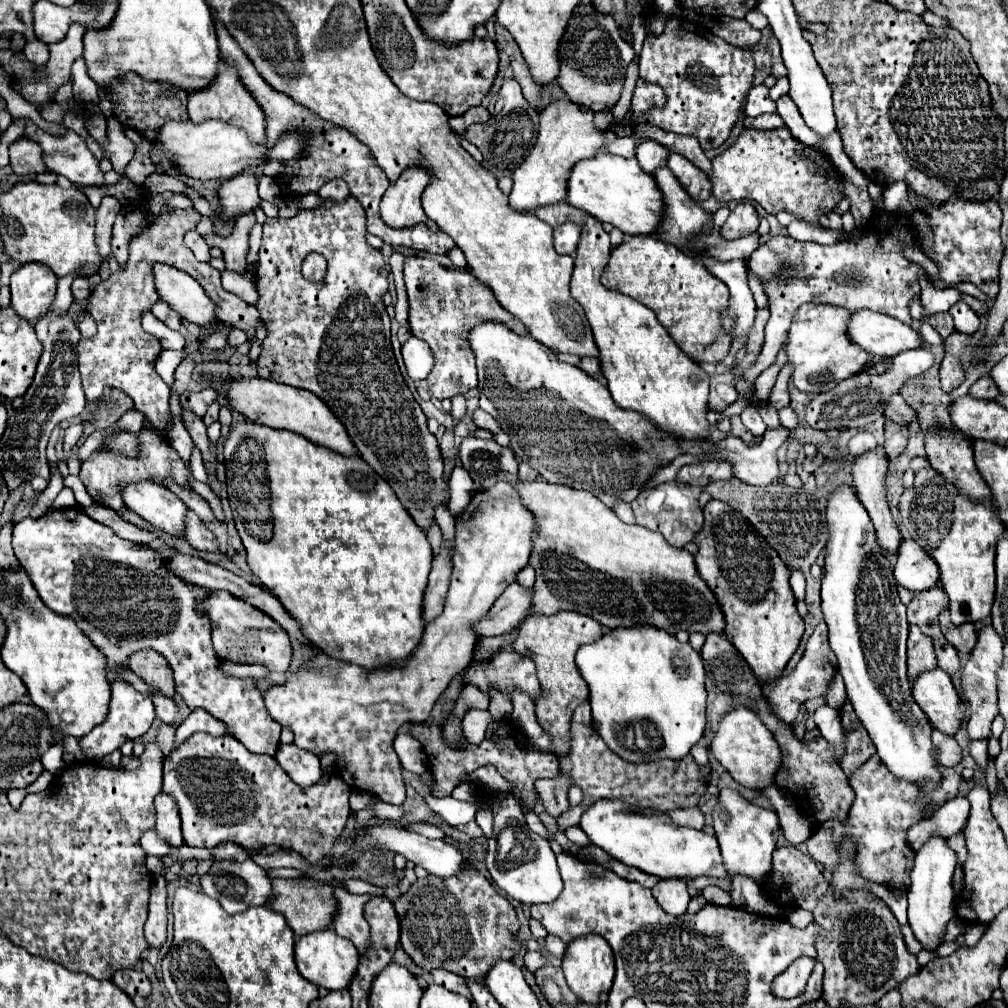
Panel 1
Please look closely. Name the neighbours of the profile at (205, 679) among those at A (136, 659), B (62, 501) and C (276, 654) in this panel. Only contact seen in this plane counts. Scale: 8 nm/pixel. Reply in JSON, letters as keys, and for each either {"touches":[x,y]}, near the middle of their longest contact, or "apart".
{"A":{"touches":[164,658]},"B":{"touches":[63,508]},"C":{"touches":[210,627]}}

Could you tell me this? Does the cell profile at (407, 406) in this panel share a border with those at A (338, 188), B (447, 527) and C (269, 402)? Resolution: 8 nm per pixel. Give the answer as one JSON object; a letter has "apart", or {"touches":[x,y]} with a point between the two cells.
{"A":{"touches":[336,200]},"B":{"touches":[434,509]},"C":{"touches":[327,407]}}

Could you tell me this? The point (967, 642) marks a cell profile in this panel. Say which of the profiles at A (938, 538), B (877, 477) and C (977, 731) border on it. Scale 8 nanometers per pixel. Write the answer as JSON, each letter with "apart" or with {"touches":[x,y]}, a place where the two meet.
{"A":{"touches":[954,623]},"B":"apart","C":{"touches":[975,642]}}

